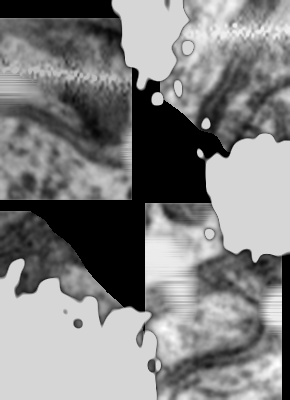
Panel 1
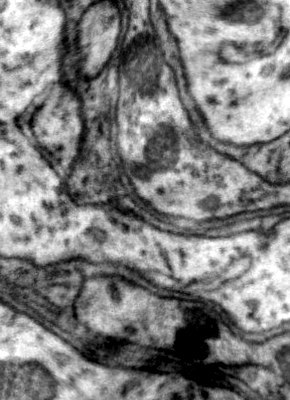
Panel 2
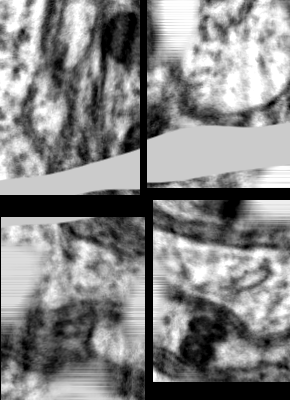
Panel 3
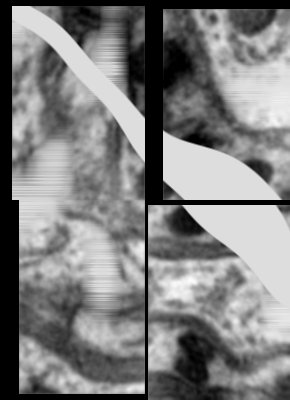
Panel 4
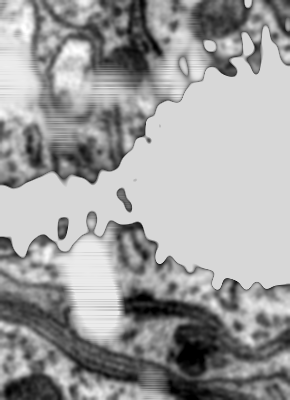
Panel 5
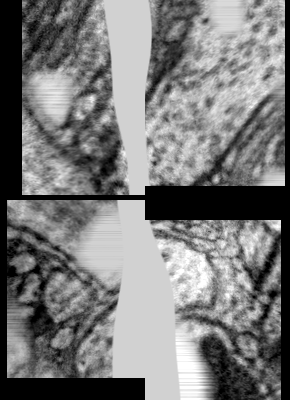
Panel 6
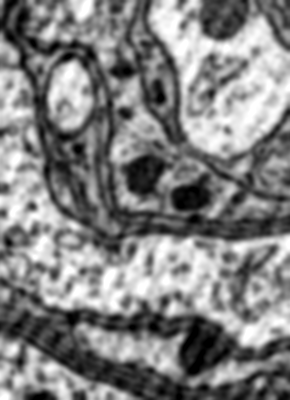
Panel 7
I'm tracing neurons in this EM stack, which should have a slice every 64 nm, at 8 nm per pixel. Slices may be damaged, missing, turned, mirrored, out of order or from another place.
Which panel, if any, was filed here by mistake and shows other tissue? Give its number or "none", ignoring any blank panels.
6

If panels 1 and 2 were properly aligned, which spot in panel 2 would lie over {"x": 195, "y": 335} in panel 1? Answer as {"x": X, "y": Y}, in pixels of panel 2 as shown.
{"x": 138, "y": 307}

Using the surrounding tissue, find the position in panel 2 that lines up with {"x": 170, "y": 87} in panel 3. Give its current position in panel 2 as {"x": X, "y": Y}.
{"x": 175, "y": 116}

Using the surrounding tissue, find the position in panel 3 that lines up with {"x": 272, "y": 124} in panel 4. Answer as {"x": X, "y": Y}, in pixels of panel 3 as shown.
{"x": 228, "y": 108}

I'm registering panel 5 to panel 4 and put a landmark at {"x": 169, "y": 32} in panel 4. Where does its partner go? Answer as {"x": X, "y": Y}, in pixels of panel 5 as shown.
{"x": 131, "y": 38}

